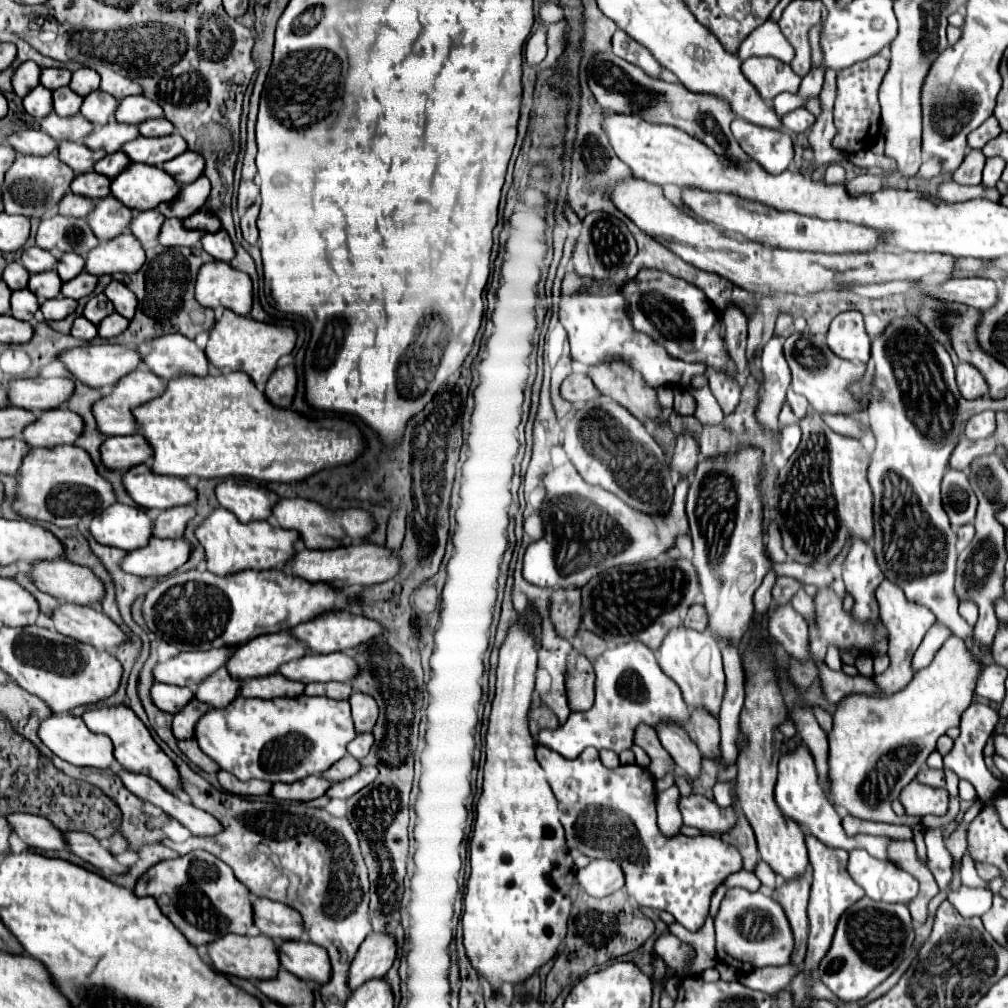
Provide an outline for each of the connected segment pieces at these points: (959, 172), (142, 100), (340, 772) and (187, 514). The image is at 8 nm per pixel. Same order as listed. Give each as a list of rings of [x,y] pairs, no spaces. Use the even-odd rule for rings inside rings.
[[[970,151],[962,165],[954,171],[954,181],[960,185],[978,185],[982,181],[982,167],[986,157],[982,151]]]
[[[144,95],[126,97],[124,101],[120,101],[120,107],[116,111],[116,121],[126,125],[140,125],[156,117],[164,117],[164,109]]]
[[[346,755],[340,761],[336,761],[324,775],[326,775],[326,779],[330,779],[330,783],[334,783],[334,781],[344,781],[344,779],[356,775],[358,771],[360,771],[360,761],[354,759],[352,755]]]
[[[190,505],[166,509],[154,521],[154,535],[156,537],[178,539],[178,537],[184,535],[184,529],[186,529],[188,521],[194,519],[194,515],[196,515],[196,509],[190,507]]]

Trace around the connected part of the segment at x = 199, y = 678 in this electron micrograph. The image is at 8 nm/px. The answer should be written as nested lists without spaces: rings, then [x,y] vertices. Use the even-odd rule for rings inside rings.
[[[230,647],[180,653],[178,657],[166,663],[158,663],[154,669],[154,679],[158,683],[186,685],[194,689],[198,683],[202,683],[212,673],[216,673],[220,667],[224,667],[224,663],[230,659],[232,653],[234,649]]]

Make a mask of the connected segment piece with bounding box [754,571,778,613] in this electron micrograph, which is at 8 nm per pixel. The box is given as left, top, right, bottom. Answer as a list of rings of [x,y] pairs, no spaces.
[[[768,571],[766,577],[764,577],[764,581],[762,581],[762,585],[758,587],[758,591],[754,595],[754,605],[756,605],[758,613],[762,613],[772,603],[772,587],[776,583],[776,577],[778,575],[774,571]]]

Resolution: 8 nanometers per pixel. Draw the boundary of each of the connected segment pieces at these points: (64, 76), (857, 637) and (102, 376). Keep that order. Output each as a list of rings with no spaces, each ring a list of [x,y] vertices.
[[[42,69],[42,77],[40,83],[48,89],[58,89],[58,87],[66,87],[70,83],[72,73],[68,69]]]
[[[822,587],[820,593],[814,597],[816,601],[816,609],[818,609],[818,617],[814,623],[810,623],[810,651],[814,655],[814,661],[824,659],[826,647],[832,643],[838,649],[846,649],[846,647],[858,647],[860,651],[870,653],[870,647],[874,641],[888,637],[888,631],[882,623],[858,623],[850,613],[846,613],[842,609],[842,599],[838,599],[834,595],[834,591],[830,591],[828,587]]]
[[[82,345],[60,355],[68,371],[88,387],[114,387],[124,375],[142,363],[136,349],[122,345]]]

